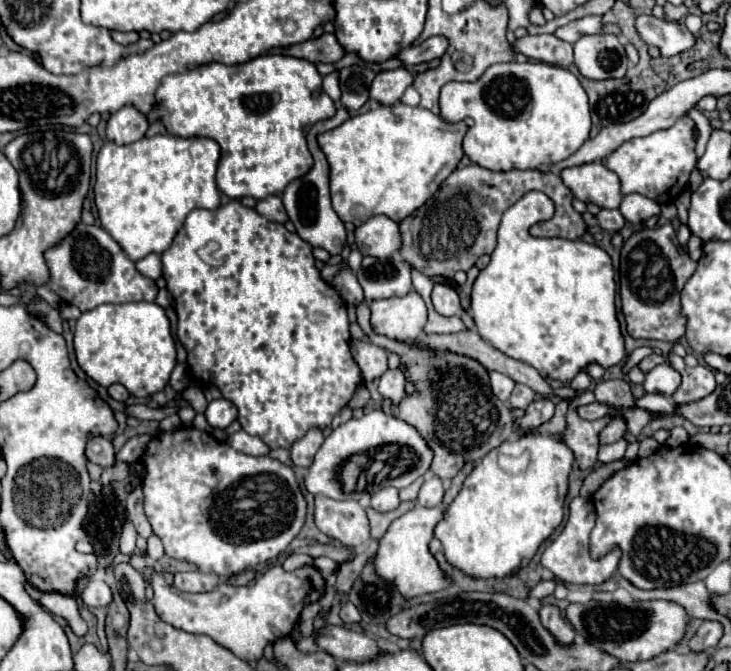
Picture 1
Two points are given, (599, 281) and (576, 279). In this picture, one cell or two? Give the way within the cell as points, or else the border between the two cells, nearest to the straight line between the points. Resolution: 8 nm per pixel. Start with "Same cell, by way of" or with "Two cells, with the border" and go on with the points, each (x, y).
Same cell, by way of (588, 281)

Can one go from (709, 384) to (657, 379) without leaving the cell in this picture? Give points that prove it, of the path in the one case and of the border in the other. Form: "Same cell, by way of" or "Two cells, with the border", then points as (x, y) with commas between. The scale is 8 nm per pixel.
Two cells, with the border (666, 362), (681, 375), (681, 384), (676, 393), (673, 393), (671, 399)

